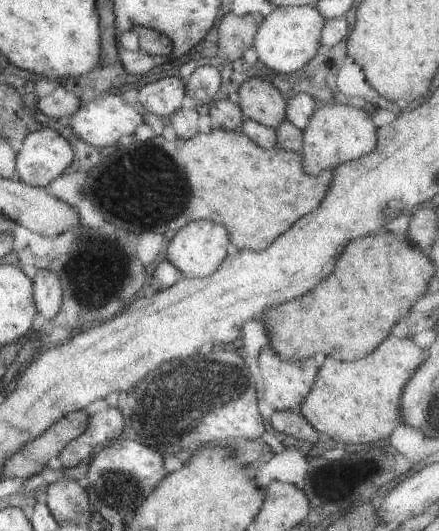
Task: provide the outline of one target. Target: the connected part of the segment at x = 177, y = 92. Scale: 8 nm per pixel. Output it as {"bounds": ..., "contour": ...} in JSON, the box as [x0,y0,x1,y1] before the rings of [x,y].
{"bounds":[138,77,185,117],"contour":[[[176,77],[150,82],[138,90],[138,108],[145,113],[168,117],[181,108],[185,86]]]}

